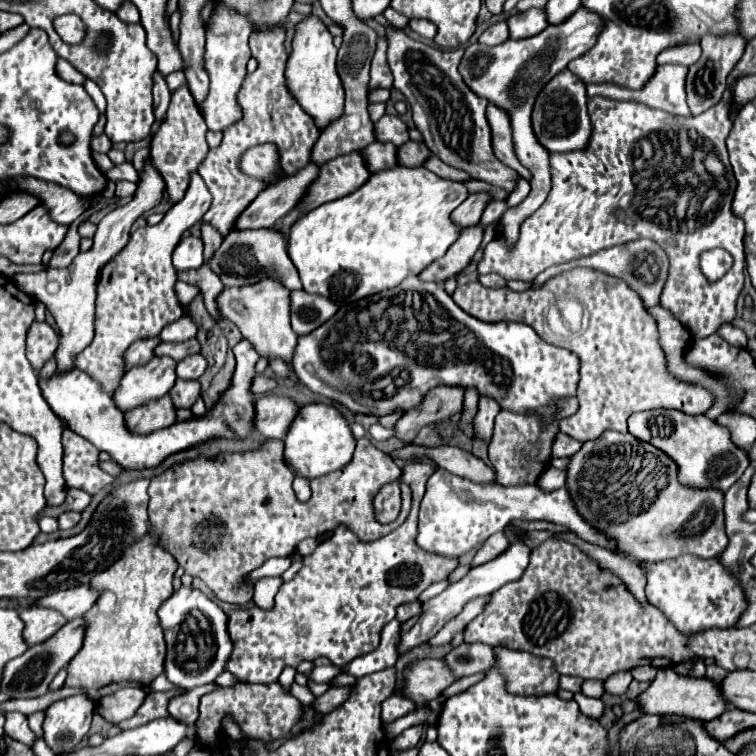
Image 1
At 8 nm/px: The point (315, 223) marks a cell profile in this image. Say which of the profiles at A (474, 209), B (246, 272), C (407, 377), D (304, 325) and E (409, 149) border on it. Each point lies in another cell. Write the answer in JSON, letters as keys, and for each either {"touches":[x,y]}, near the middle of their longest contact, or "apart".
{"A":{"touches":[454,209]},"B":{"touches":[293,263]},"C":{"touches":[379,291]},"D":{"touches":[321,295]},"E":{"touches":[409,166]}}

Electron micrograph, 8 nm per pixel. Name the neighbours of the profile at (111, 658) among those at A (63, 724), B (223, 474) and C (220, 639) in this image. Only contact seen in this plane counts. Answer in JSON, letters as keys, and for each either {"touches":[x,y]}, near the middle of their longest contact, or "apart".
{"A":{"touches":[89,698]},"B":{"touches":[164,547]},"C":{"touches":[163,631]}}

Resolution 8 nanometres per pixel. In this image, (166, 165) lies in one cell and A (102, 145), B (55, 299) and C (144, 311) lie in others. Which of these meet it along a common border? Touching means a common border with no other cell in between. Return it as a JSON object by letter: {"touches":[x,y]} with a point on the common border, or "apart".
{"A":"apart","B":{"touches":[159,175]},"C":{"touches":[187,187]}}

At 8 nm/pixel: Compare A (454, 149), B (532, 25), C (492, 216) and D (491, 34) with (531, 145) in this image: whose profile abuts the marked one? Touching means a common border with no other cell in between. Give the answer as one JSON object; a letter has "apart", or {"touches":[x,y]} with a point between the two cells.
{"A":{"touches":[466,83]},"B":{"touches":[530,35]},"C":{"touches":[502,215]},"D":{"touches":[493,45]}}

